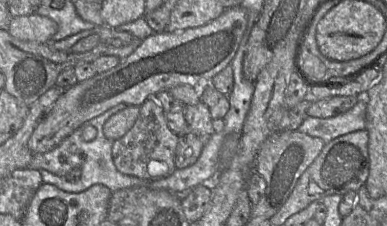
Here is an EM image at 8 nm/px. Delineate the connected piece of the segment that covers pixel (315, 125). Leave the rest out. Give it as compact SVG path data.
M364 97L350 110L331 118L307 116L298 131L322 139L325 143L331 140L366 128L367 103Z

